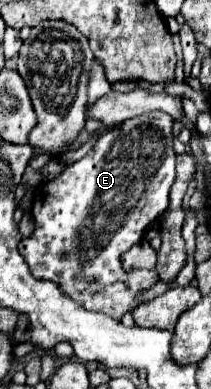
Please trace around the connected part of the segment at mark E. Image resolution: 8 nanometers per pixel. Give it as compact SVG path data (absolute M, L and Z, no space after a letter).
M164 111L136 115L104 133L80 161L66 165L60 175L36 187L32 205L34 233L18 245L20 255L36 279L50 279L58 283L68 297L86 309L110 315L116 321L120 321L126 311L132 311L138 305L136 295L142 289L150 289L159 280L159 275L156 269L124 271L120 255L132 245L140 243L148 225L168 209L168 193L176 177L172 125L174 119Z

